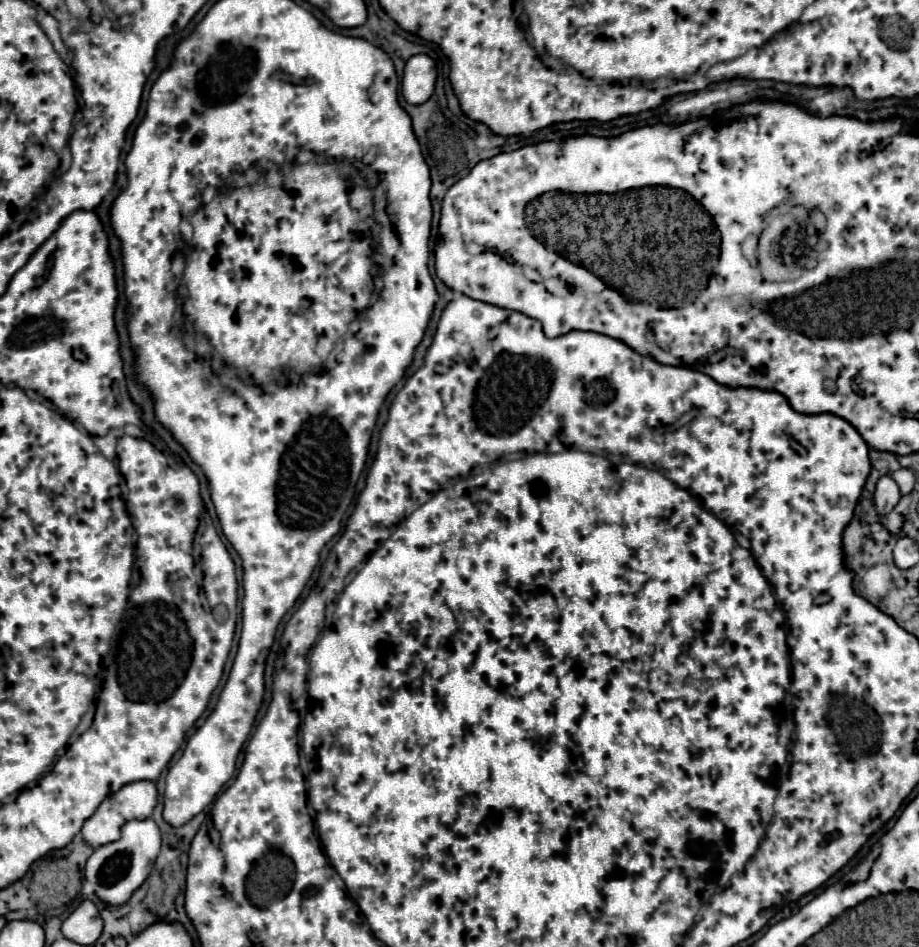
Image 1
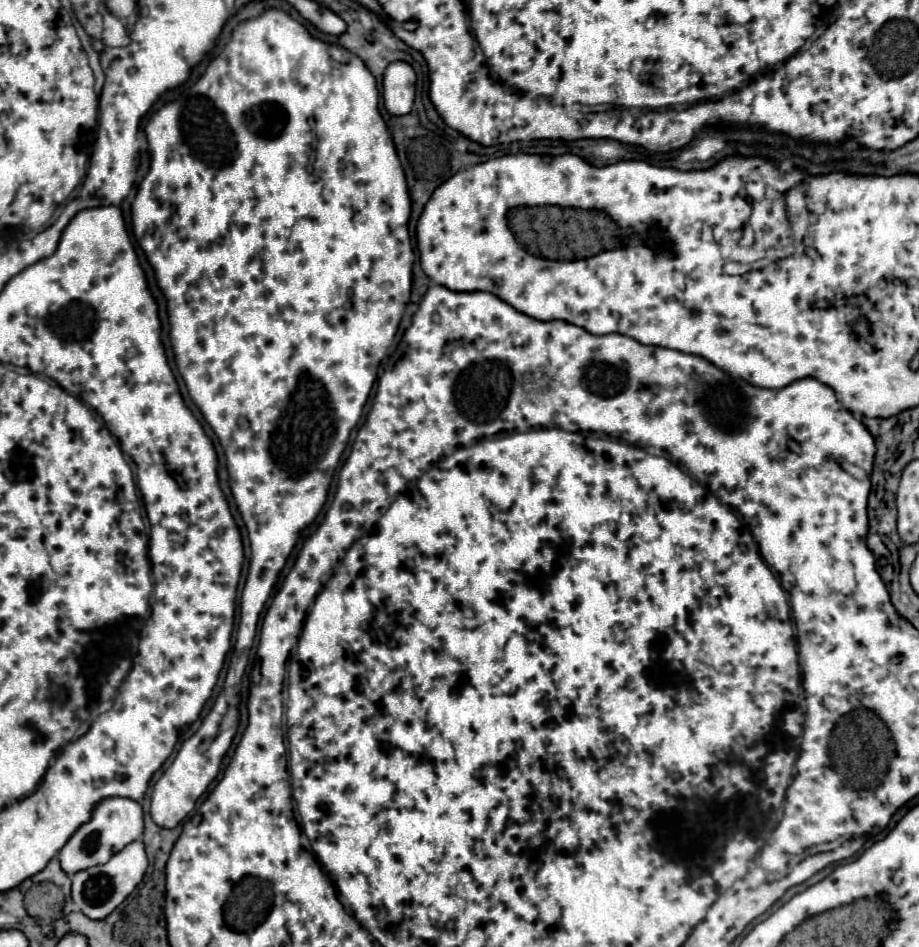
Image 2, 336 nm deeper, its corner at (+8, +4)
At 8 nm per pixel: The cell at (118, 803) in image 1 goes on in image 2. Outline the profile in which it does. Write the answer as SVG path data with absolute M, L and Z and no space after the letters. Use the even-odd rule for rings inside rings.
M107 798L97 804L93 810L91 822L83 824L71 840L61 848L59 862L67 876L77 874L79 870L87 870L91 866L99 866L107 862L113 854L123 850L127 844L139 840L143 834L143 810L141 804L131 798Z

